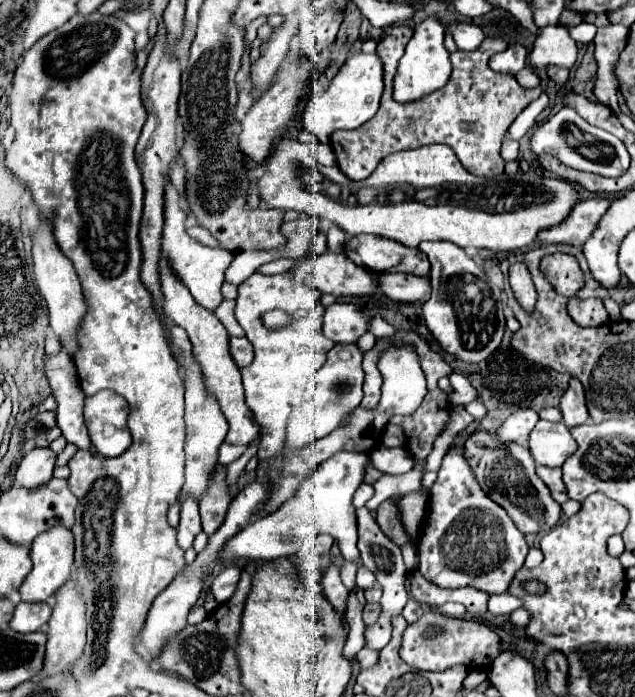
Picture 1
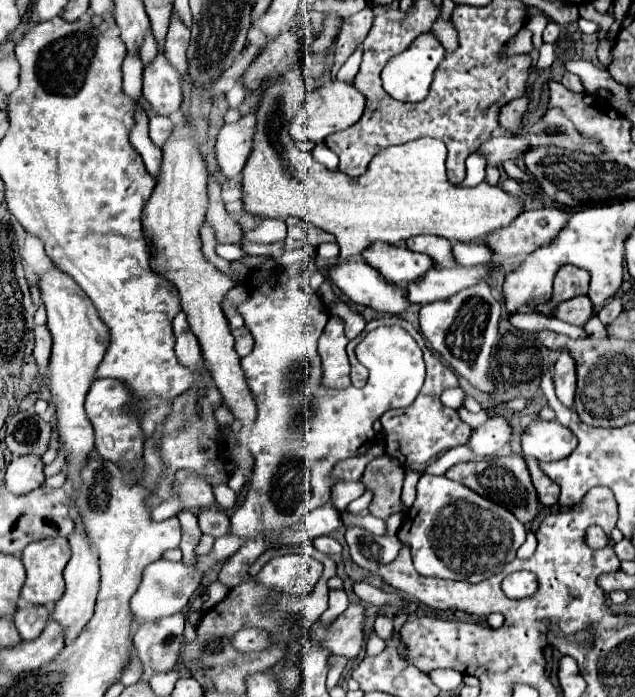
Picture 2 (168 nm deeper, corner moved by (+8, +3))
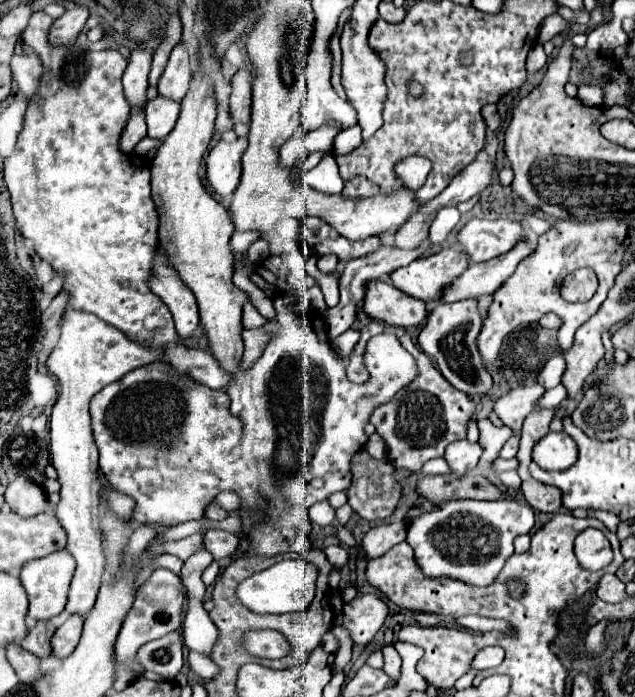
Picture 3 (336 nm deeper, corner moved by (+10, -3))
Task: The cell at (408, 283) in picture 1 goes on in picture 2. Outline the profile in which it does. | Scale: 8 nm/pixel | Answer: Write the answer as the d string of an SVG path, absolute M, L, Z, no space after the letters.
M462 266L456 270L428 270L416 282L404 284L406 298L416 304L444 300L444 298L456 294L456 290L476 284L480 278L484 278L484 274L486 274L484 266L476 266L476 268Z

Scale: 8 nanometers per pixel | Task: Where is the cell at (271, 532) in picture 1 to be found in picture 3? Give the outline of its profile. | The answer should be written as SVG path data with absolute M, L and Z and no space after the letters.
M156 568L152 572L152 576L148 578L148 582L138 590L136 600L134 600L132 608L128 610L128 614L124 618L122 630L120 630L118 640L116 640L116 656L118 656L118 660L128 664L135 675L141 675L145 670L134 660L134 652L142 644L146 644L150 640L156 640L160 636L166 636L170 632L180 630L180 624L182 624L182 616L180 614L182 614L184 596L186 594L184 594L180 578L174 572L166 570L166 568Z

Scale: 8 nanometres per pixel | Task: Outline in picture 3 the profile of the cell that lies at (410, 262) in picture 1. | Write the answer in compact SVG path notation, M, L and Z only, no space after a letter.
M444 248L438 254L432 254L428 258L414 260L406 268L398 268L394 272L394 276L392 276L392 284L398 290L402 290L408 296L414 296L418 300L424 300L424 302L440 302L442 300L442 294L444 294L444 288L448 288L466 268L468 268L468 256L466 256L466 252L456 250L456 248Z

